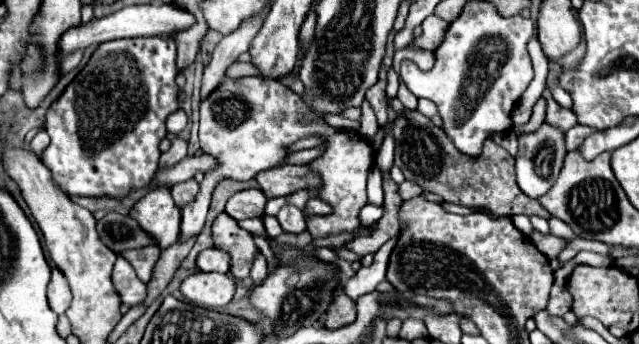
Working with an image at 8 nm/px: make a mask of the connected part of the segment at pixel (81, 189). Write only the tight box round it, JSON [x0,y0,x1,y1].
[40,36,180,198]

